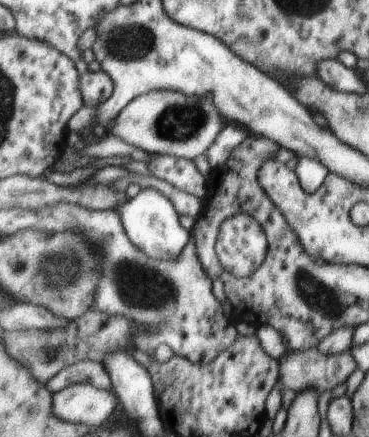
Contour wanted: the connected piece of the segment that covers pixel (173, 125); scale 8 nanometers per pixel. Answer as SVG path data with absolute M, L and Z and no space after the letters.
M152 90L132 101L112 122L113 128L105 136L118 137L148 154L193 159L211 148L223 132L225 121L209 96L197 98L175 90Z

